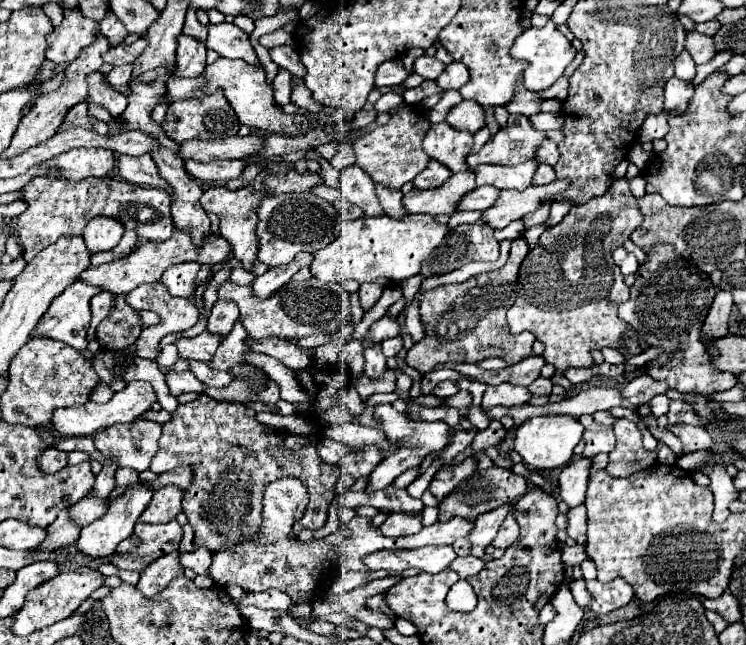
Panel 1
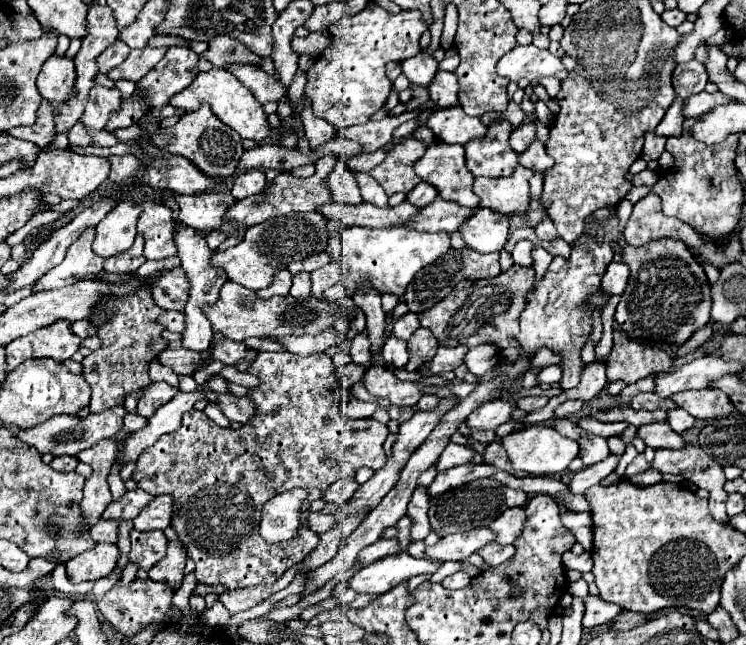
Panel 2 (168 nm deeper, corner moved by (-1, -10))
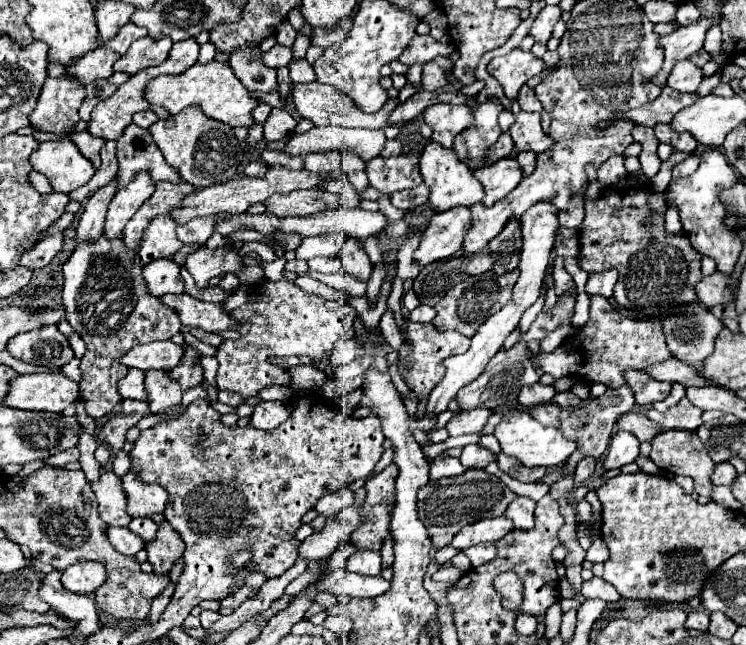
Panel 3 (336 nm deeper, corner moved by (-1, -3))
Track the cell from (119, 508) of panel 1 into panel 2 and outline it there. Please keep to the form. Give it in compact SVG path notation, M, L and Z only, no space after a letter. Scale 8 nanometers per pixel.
M97 544L93 550L79 554L77 558L65 564L67 576L71 582L85 582L85 580L101 580L113 572L117 566L119 548L109 544Z

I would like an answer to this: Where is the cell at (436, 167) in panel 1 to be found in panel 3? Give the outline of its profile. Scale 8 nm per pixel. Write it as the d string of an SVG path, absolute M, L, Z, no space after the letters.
M425 183L413 187L413 189L405 189L405 191L397 191L391 195L391 203L401 209L401 211L407 211L407 209L415 209L415 207L421 207L425 205L429 199L429 187L425 187Z

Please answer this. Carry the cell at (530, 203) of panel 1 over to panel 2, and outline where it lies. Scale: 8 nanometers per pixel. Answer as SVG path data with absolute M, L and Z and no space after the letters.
M477 208L461 226L459 232L467 248L479 252L499 252L509 234L509 216L487 208Z

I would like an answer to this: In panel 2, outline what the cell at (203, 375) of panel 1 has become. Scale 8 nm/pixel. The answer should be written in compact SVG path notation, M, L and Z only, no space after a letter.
M221 394L219 396L219 408L231 422L247 424L255 416L257 408L249 398L237 398L233 394Z

